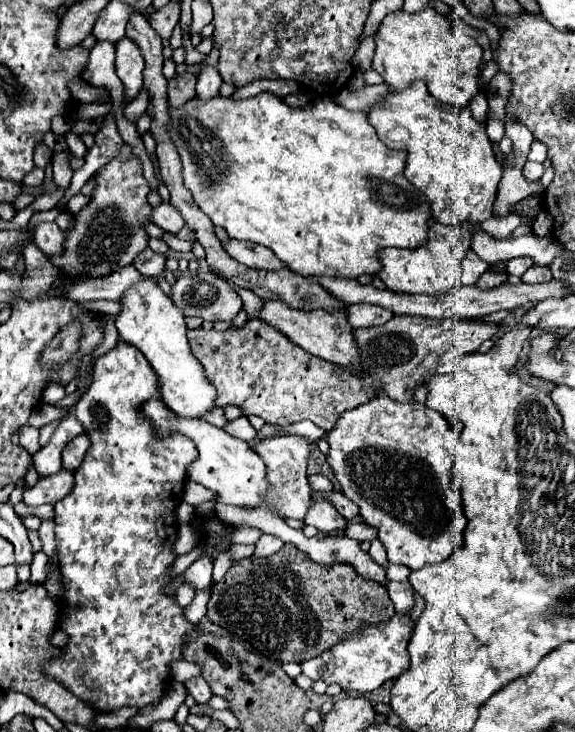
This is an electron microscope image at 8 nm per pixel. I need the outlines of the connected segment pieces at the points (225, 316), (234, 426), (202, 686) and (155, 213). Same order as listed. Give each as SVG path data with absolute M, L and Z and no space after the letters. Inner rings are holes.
M199 269L193 275L183 275L175 281L171 287L171 301L183 315L199 315L201 319L207 321L231 321L239 311L241 311L241 297L219 277L215 277L211 271Z
M237 417L235 421L225 423L223 431L227 431L229 435L233 435L233 437L237 437L237 439L247 441L247 443L251 443L251 441L257 437L257 431L253 429L253 425L249 423L247 417Z
M191 677L189 681L185 681L185 689L197 703L207 703L213 695L203 677Z
M161 201L161 205L157 205L157 207L153 207L151 221L169 233L179 233L181 227L185 225L179 211L171 203L165 203L165 201Z

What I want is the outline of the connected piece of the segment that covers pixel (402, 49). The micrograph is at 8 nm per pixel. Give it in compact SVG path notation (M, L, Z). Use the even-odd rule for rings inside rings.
M403 9L387 13L375 33L373 69L381 73L391 91L403 91L411 81L421 79L427 83L429 93L443 101L467 107L479 91L477 73L483 49L475 39L467 37L447 17L435 9L405 13Z

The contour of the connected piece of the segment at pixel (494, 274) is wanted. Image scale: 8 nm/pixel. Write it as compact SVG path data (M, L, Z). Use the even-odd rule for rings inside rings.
M493 265L493 267L479 279L477 287L479 287L479 289L493 289L493 287L505 283L505 281L507 281L505 269L503 269L501 265Z

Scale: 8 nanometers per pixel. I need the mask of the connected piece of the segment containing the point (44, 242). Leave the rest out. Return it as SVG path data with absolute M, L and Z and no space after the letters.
M39 223L39 225L35 227L33 243L35 243L47 257L57 257L57 255L63 253L65 233L63 233L55 223Z

